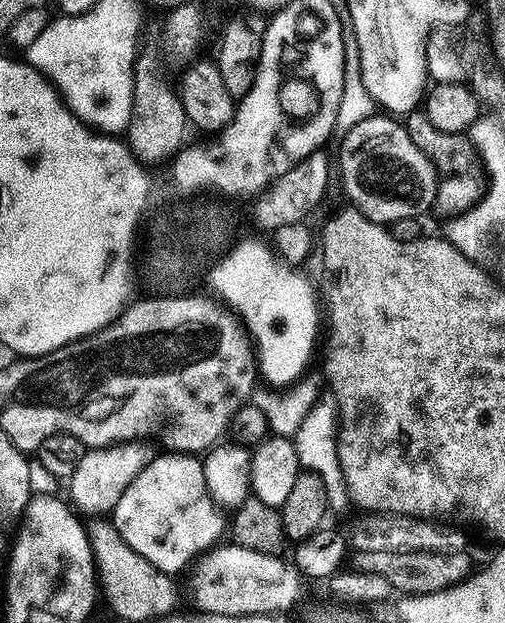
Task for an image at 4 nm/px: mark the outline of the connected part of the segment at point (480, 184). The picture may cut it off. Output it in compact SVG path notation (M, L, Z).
M414 110L403 120L407 134L411 134L411 142L423 150L423 154L437 169L437 193L432 211L438 212L441 218L448 218L463 214L475 206L485 195L487 172L483 167L474 144L465 134L447 134L425 117L424 111Z

